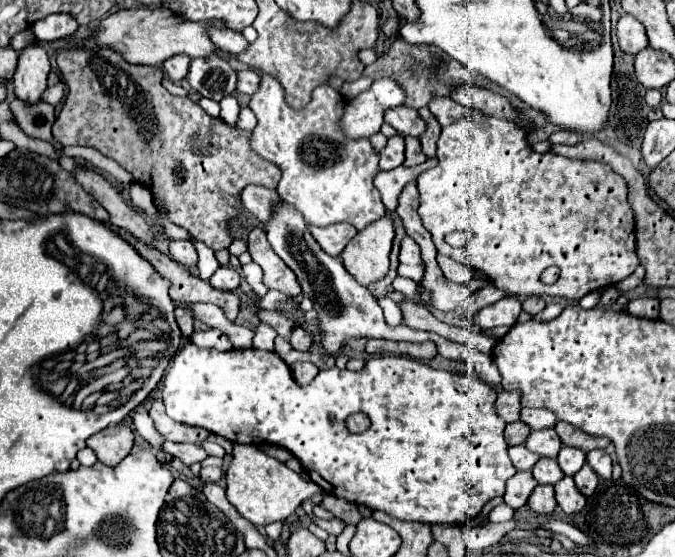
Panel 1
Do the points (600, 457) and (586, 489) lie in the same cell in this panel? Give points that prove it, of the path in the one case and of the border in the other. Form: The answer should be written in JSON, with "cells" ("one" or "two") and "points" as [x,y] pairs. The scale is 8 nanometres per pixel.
{"cells":"two","points":[[586,463],[588,463],[594,469],[594,472],[598,474],[600,480]]}

